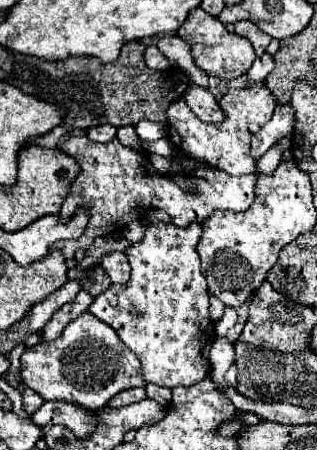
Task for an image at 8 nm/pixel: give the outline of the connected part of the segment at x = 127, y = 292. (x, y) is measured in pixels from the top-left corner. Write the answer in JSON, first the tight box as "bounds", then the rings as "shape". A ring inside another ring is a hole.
{"bounds":[90,221,216,387],"shape":[[[162,221],[146,227],[142,241],[126,249],[132,277],[124,285],[110,285],[90,305],[90,313],[110,325],[142,363],[142,377],[162,387],[190,387],[210,375],[208,351],[216,339],[208,313],[208,285],[200,273],[196,245],[202,227],[186,229]]]}

